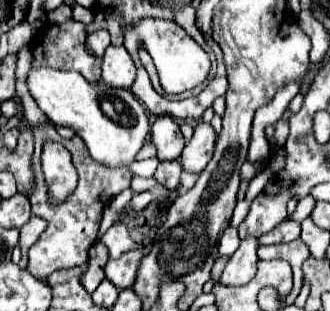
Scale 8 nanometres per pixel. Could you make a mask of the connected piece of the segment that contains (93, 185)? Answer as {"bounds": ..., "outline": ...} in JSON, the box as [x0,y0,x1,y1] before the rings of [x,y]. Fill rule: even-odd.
{"bounds":[16,108,132,278],"outline":[[[20,108],[20,112],[16,114],[16,118],[20,120],[22,128],[32,130],[34,134],[34,154],[32,154],[32,172],[34,172],[34,184],[32,190],[28,194],[30,202],[32,202],[32,214],[46,218],[48,228],[42,232],[42,236],[38,238],[38,242],[30,248],[28,252],[28,272],[34,274],[36,278],[46,278],[50,276],[54,270],[60,268],[76,268],[82,266],[88,260],[88,248],[96,242],[96,234],[100,228],[100,220],[102,220],[102,208],[110,202],[110,198],[114,194],[120,194],[122,190],[130,188],[130,180],[132,180],[132,172],[130,170],[106,170],[104,166],[98,166],[96,162],[90,162],[90,154],[86,154],[86,146],[82,146],[82,138],[72,138],[66,140],[62,136],[58,136],[54,124],[48,120],[46,124],[30,124],[24,118],[24,110]],[[42,140],[54,140],[54,142],[62,142],[68,152],[72,154],[72,162],[78,170],[78,188],[74,190],[74,194],[68,198],[66,204],[60,206],[50,206],[46,202],[46,184],[44,184],[44,176],[40,170],[40,150],[42,150]]]}

